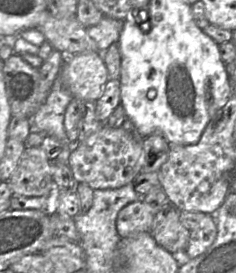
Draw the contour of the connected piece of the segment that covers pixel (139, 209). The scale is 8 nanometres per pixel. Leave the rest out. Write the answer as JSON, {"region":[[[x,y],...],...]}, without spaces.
{"region":[[[141,199],[123,207],[116,219],[116,231],[121,239],[150,232],[154,220],[150,207]]]}

